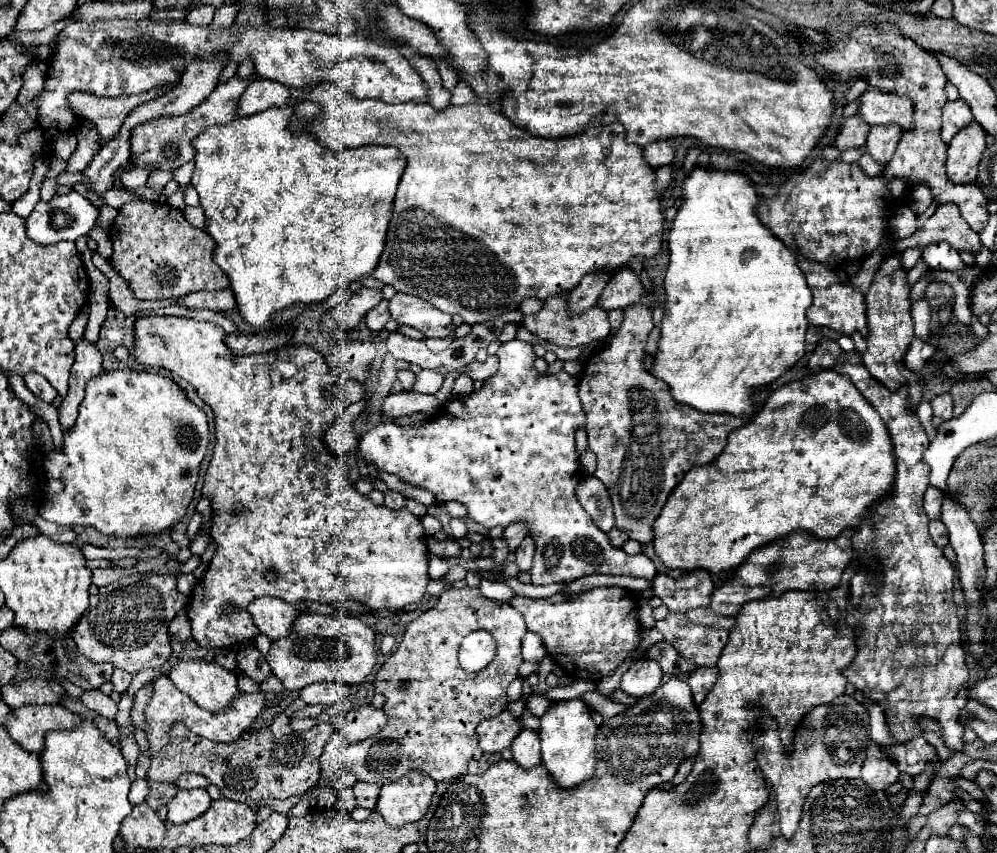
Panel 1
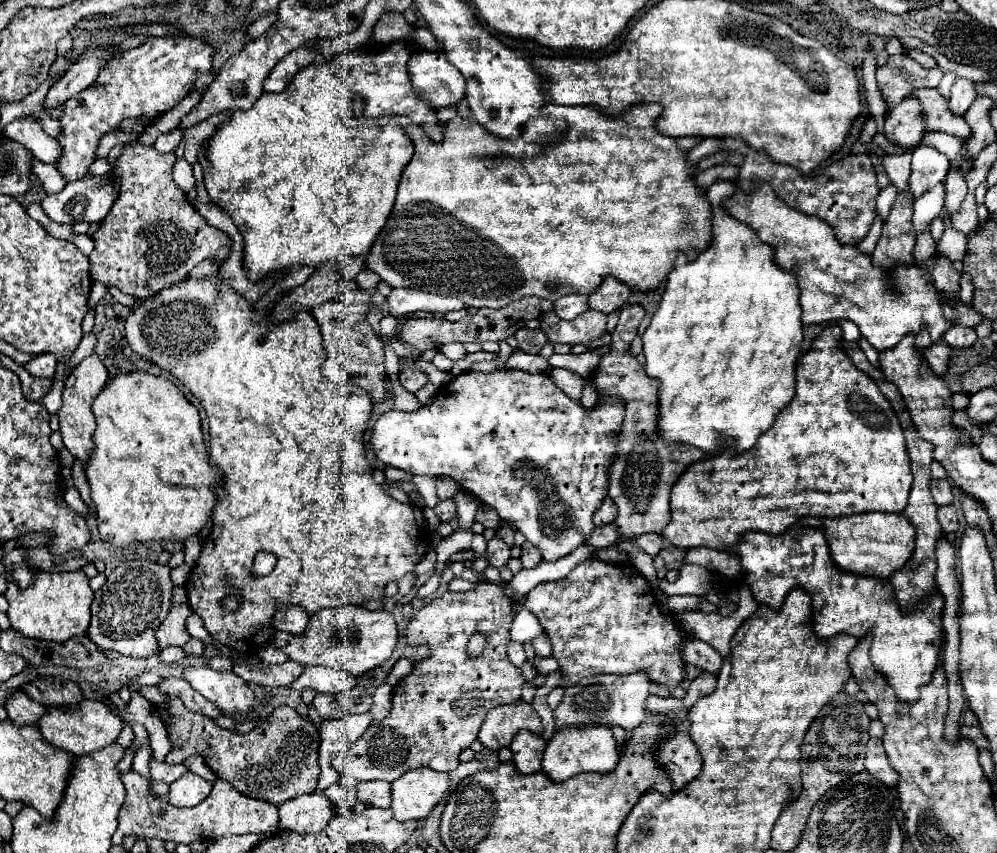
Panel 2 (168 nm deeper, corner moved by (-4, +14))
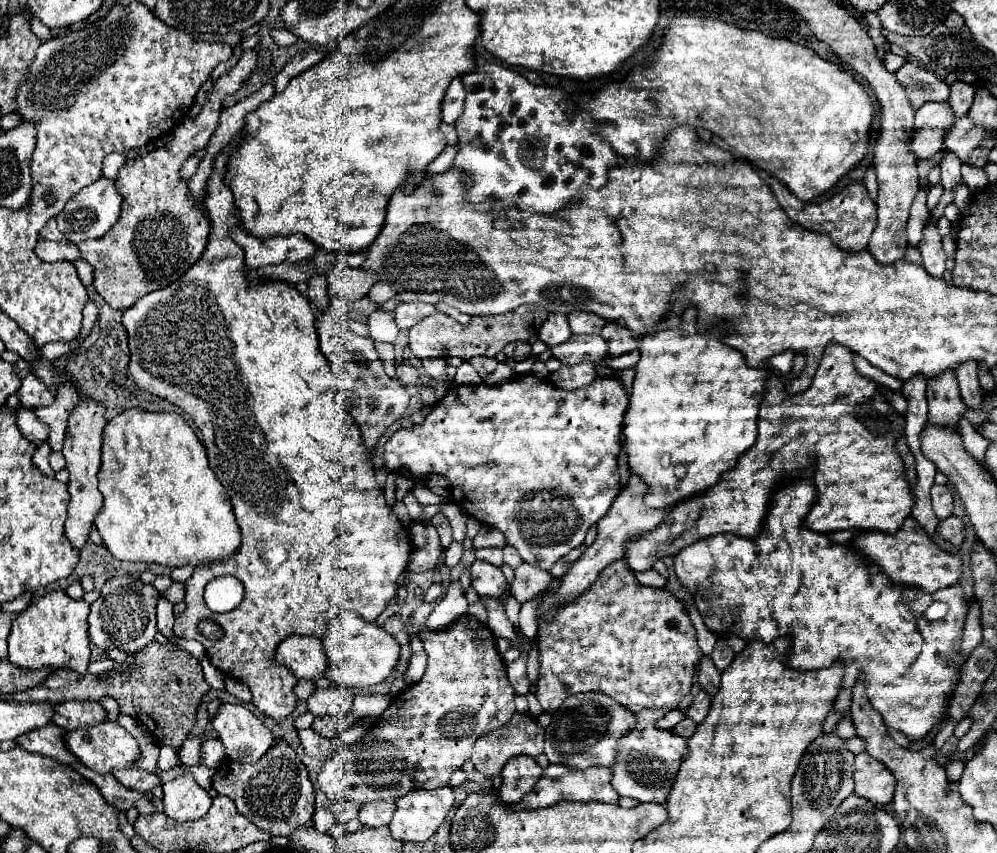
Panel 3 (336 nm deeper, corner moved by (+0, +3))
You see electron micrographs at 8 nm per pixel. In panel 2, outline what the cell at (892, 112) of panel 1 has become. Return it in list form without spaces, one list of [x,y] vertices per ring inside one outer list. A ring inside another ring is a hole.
[[[919,88],[917,92],[913,92],[911,98],[917,98],[919,104],[923,106],[923,120],[925,120],[927,130],[941,130],[941,132],[953,134],[961,140],[965,140],[971,134],[963,116],[955,116],[949,110],[949,106],[945,104],[945,100],[941,98],[937,88],[935,90]]]

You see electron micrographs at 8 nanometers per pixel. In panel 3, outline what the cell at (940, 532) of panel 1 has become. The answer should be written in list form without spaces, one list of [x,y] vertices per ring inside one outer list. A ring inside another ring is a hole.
[[[955,515],[947,517],[945,521],[939,523],[937,531],[955,547],[963,545],[963,541],[965,541],[965,523],[961,517],[955,517]]]

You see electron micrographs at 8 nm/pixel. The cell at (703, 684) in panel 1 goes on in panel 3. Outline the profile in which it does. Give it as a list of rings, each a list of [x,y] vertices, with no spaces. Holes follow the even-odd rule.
[[[699,691],[693,705],[687,709],[687,717],[693,719],[695,723],[701,723],[709,713],[709,701],[711,701],[711,697],[705,691]]]

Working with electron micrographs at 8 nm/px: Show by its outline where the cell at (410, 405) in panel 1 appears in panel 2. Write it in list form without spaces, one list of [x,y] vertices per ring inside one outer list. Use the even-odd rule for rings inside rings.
[[[405,362],[399,370],[399,382],[407,392],[417,392],[427,382],[427,374],[415,368],[415,364]]]

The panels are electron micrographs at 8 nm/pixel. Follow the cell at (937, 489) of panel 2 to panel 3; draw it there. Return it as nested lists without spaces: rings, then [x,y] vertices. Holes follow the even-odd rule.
[[[933,485],[931,487],[931,501],[937,519],[947,519],[953,513],[953,491],[947,485]]]

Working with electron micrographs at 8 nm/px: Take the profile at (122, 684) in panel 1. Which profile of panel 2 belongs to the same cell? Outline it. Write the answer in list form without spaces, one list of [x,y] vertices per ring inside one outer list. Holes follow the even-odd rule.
[[[169,698],[167,706],[161,710],[161,720],[171,740],[171,750],[165,756],[169,764],[181,764],[199,754],[217,778],[231,782],[245,796],[273,804],[315,792],[319,780],[319,728],[289,706],[275,708],[273,714],[249,734],[219,728],[215,720],[185,708],[179,698]]]

